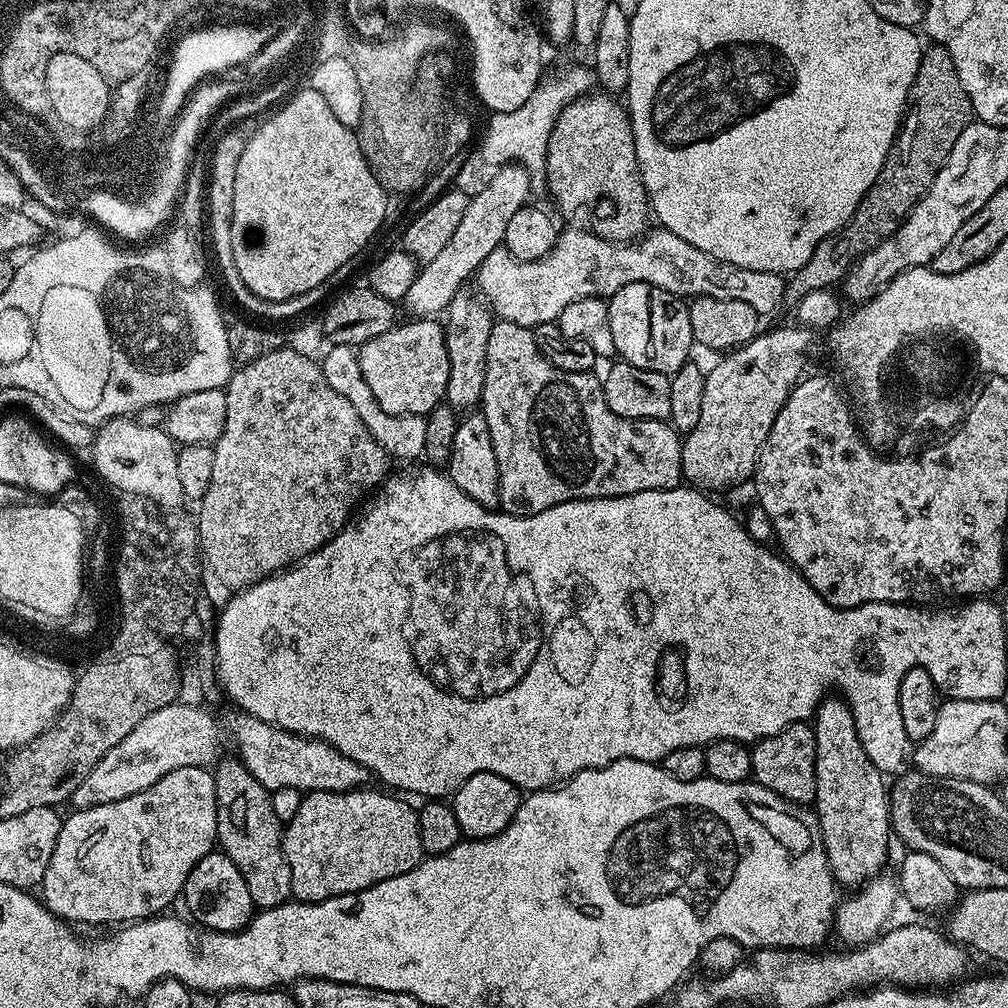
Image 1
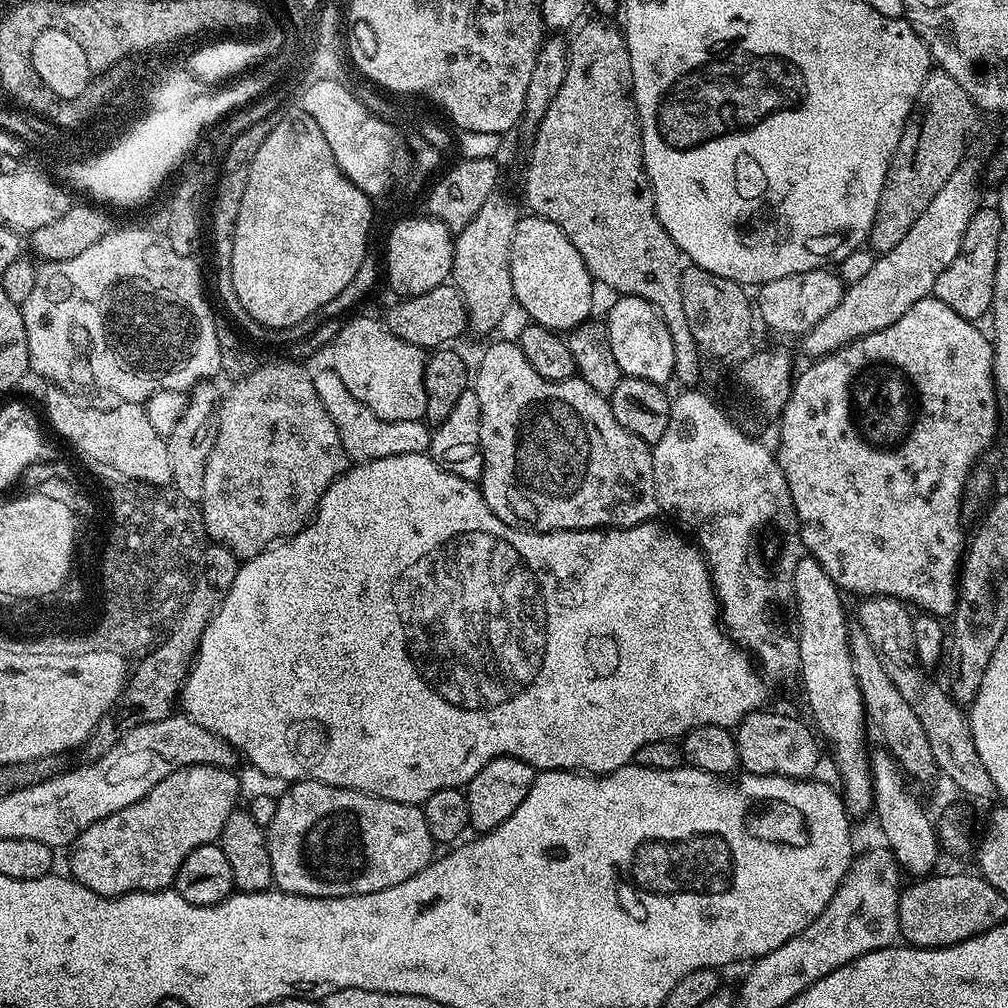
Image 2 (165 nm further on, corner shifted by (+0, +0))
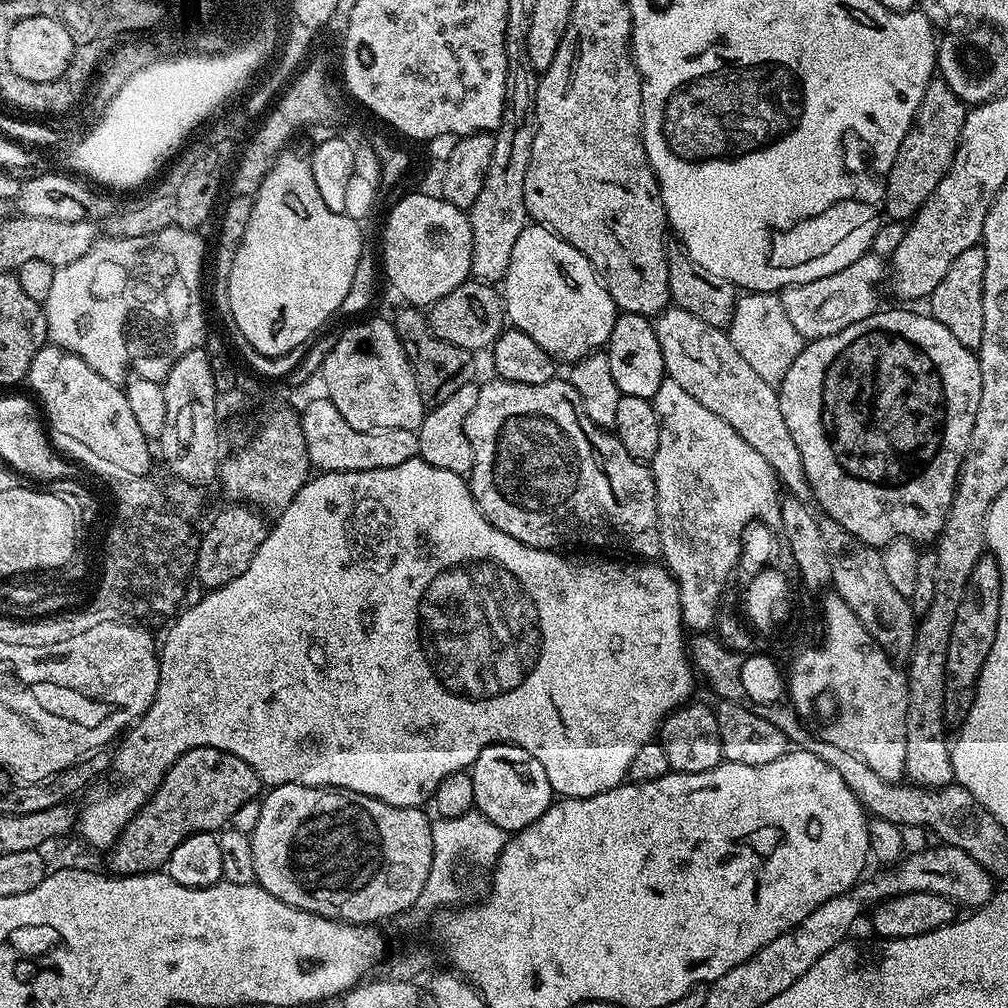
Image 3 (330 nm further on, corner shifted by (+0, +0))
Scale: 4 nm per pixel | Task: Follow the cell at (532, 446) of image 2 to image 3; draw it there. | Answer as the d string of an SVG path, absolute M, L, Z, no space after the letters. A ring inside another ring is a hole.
M492 378L489 384L480 384L478 402L474 410L470 410L470 418L466 418L466 438L470 438L470 446L474 450L474 466L470 473L472 496L481 512L487 516L502 534L510 534L510 538L518 538L531 548L559 549L560 544L589 544L592 548L617 548L620 552L629 552L632 558L656 558L660 551L660 519L656 505L656 483L652 477L652 469L645 461L636 460L622 446L622 442L611 431L599 428L590 422L590 414L586 414L586 406L582 406L582 398L578 398L578 390L563 378L550 382L542 382L542 386L526 386L513 380Z

